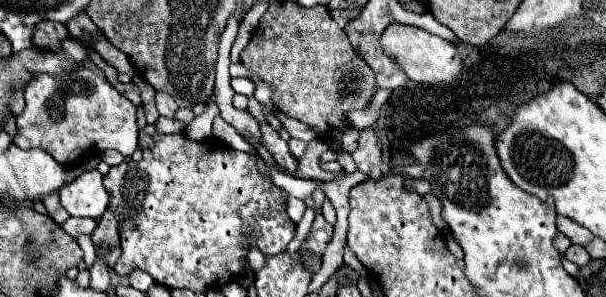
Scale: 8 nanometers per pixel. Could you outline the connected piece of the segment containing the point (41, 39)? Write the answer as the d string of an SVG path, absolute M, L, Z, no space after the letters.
M42 21L36 25L34 33L34 45L42 51L60 51L62 41L68 37L68 29L62 23L56 21Z

